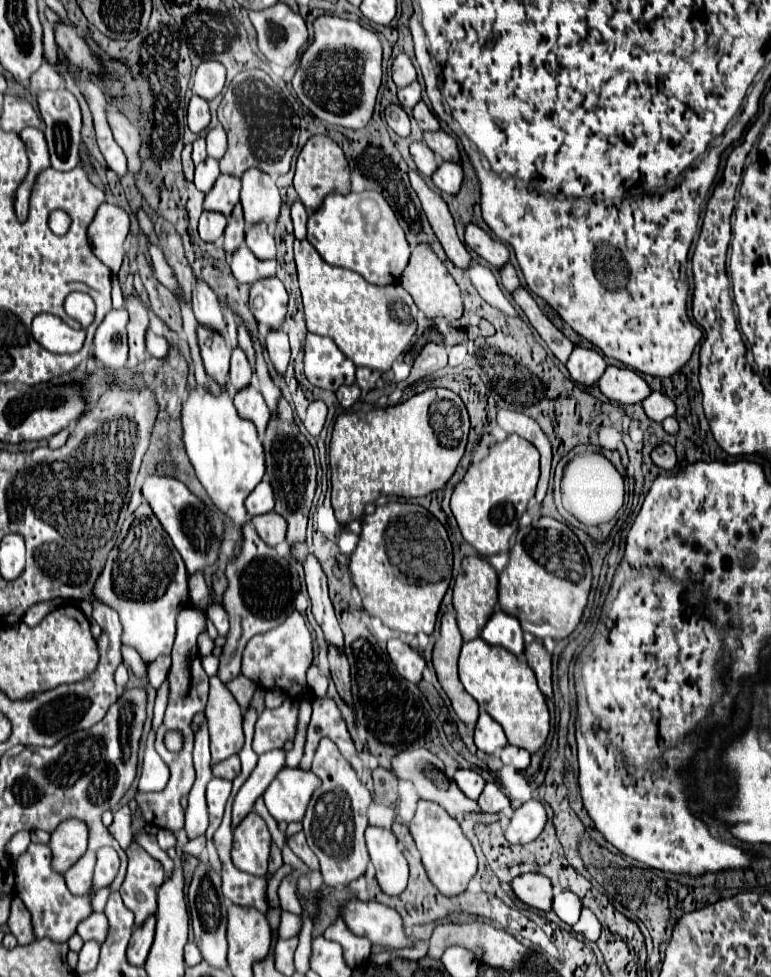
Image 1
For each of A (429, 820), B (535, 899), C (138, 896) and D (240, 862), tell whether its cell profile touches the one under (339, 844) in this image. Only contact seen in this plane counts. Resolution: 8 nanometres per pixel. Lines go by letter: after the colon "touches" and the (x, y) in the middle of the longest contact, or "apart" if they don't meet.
A: apart
B: apart
C: apart
D: apart

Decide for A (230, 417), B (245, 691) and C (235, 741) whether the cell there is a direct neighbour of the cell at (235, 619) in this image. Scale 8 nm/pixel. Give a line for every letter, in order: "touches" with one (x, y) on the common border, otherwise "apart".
A: touches (240, 532)
B: touches (233, 678)
C: touches (220, 680)

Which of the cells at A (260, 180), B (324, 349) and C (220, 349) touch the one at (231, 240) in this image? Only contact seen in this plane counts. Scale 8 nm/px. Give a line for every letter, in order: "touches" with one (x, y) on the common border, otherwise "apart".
A: touches (243, 213)
B: apart
C: apart

